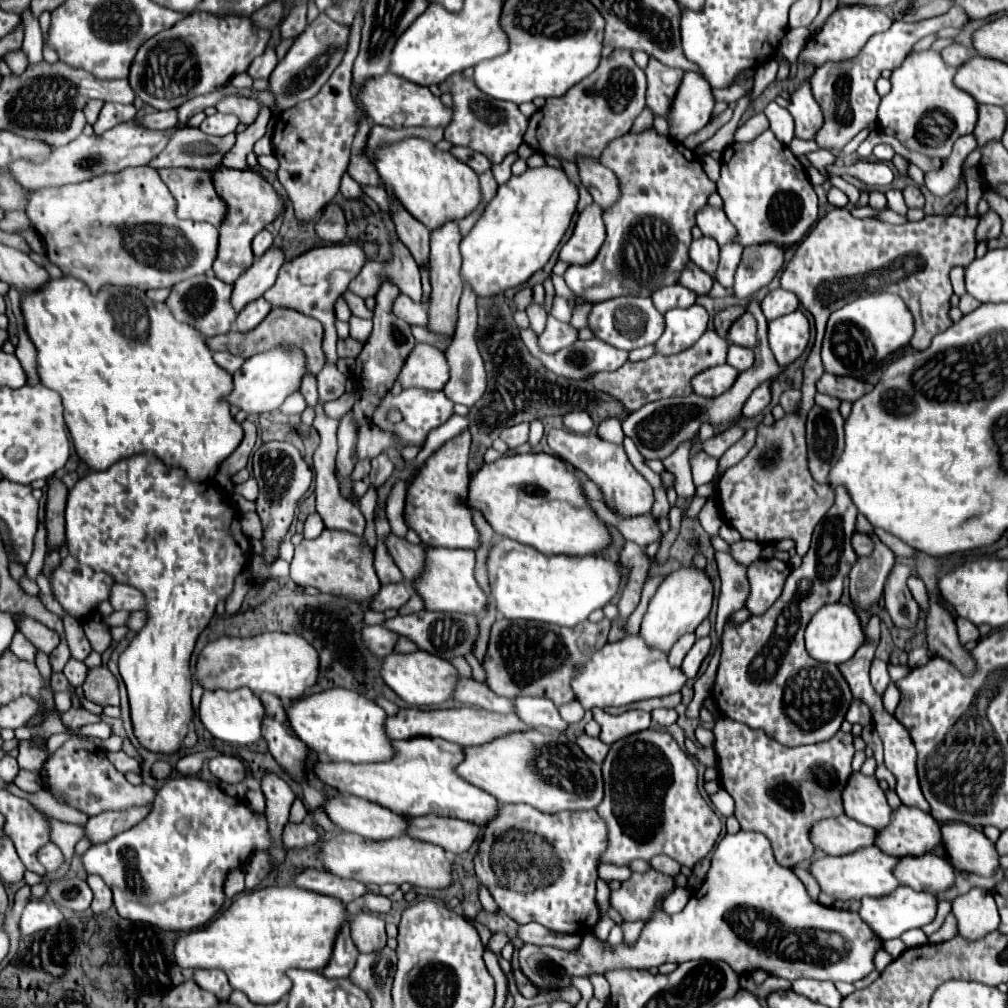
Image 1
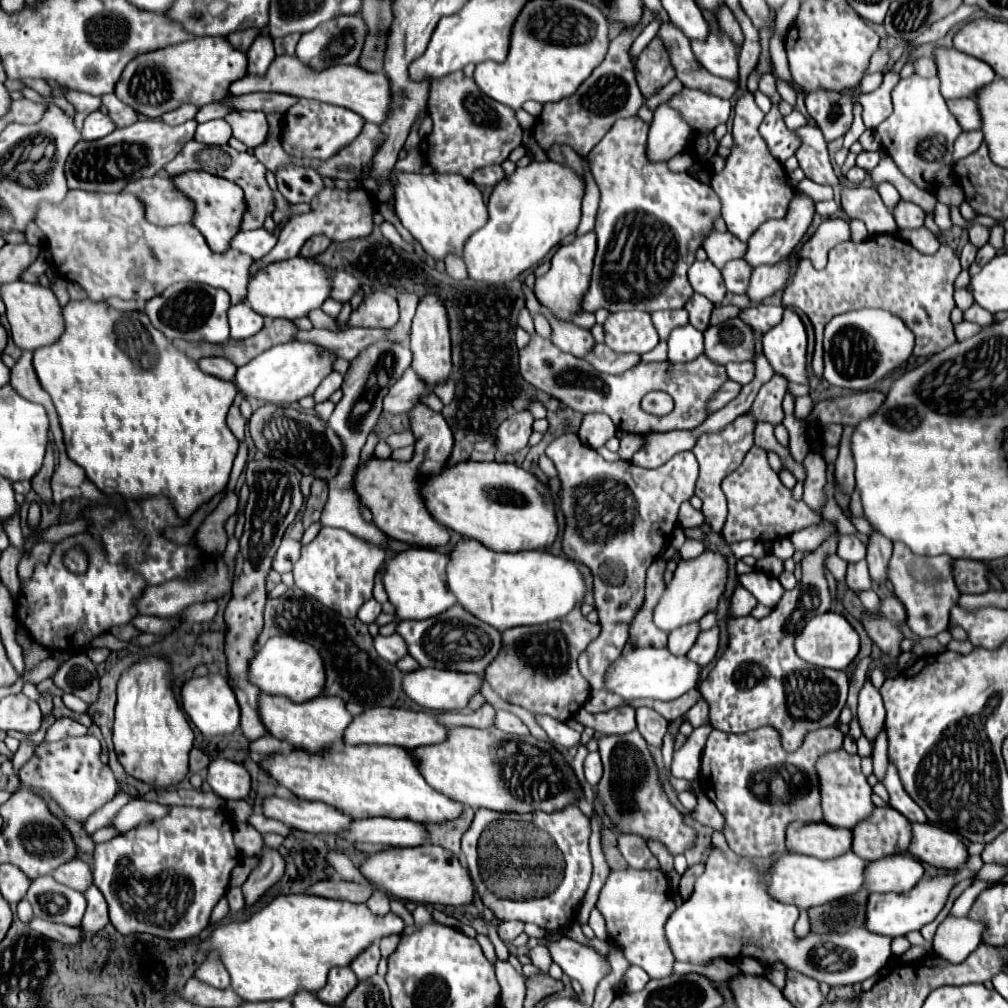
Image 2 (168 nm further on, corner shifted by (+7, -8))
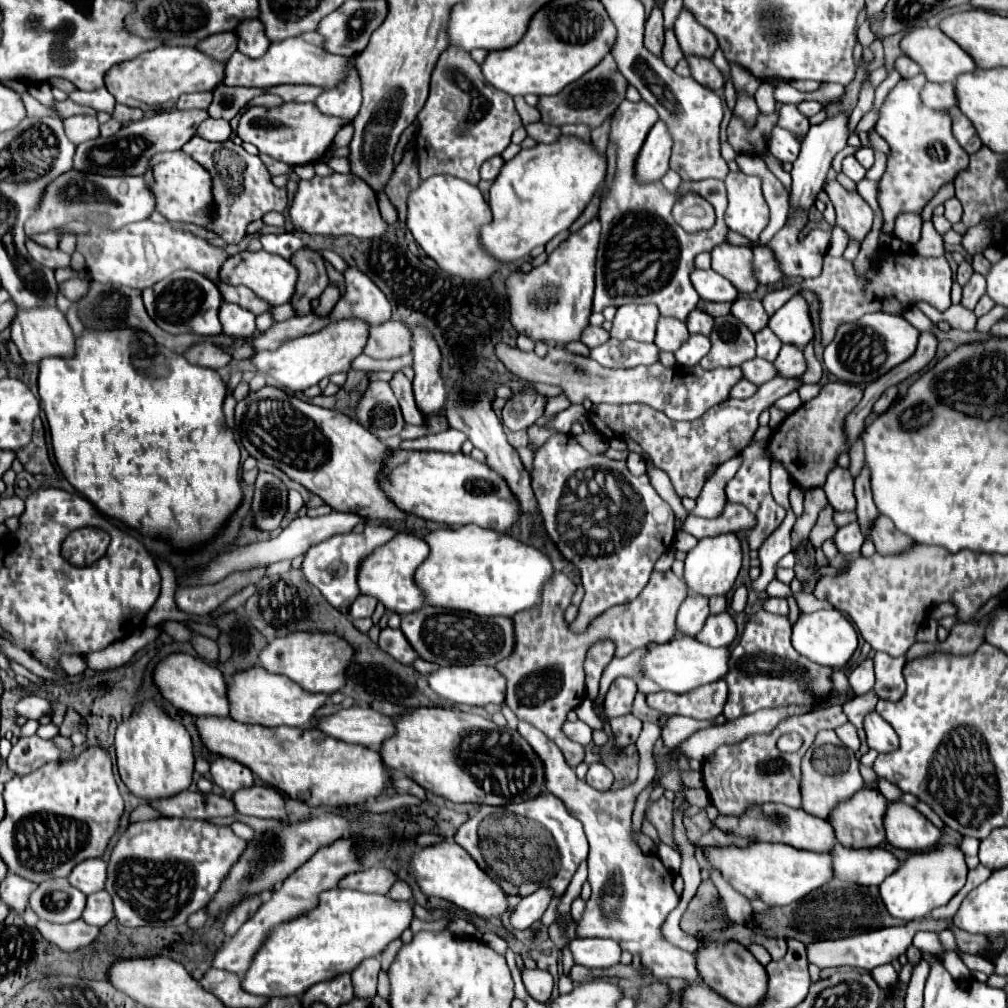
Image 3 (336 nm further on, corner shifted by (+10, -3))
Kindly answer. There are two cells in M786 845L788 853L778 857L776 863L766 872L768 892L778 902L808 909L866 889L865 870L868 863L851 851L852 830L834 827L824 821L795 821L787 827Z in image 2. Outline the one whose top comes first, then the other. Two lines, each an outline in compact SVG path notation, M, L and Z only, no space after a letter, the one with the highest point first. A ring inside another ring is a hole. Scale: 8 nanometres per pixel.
M791 822L786 831L788 853L831 860L851 851L853 832L826 822Z
M852 851L831 860L819 860L819 858L799 853L786 853L778 857L772 868L766 872L768 892L778 902L792 904L800 909L823 906L823 904L866 889L865 870L867 865L868 863L863 861L863 858L859 858Z

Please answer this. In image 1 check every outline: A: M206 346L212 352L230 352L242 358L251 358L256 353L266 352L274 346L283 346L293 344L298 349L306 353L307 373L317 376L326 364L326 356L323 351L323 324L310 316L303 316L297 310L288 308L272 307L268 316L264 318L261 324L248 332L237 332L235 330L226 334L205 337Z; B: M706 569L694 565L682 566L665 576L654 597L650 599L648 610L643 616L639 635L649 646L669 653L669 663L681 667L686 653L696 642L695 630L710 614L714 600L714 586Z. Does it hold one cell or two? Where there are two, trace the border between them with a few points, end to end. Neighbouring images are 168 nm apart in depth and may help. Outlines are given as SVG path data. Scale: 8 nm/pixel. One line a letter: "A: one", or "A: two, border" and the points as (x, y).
A: one
B: two, border (694, 633), (689, 632), (681, 636), (671, 646), (668, 650), (669, 652)

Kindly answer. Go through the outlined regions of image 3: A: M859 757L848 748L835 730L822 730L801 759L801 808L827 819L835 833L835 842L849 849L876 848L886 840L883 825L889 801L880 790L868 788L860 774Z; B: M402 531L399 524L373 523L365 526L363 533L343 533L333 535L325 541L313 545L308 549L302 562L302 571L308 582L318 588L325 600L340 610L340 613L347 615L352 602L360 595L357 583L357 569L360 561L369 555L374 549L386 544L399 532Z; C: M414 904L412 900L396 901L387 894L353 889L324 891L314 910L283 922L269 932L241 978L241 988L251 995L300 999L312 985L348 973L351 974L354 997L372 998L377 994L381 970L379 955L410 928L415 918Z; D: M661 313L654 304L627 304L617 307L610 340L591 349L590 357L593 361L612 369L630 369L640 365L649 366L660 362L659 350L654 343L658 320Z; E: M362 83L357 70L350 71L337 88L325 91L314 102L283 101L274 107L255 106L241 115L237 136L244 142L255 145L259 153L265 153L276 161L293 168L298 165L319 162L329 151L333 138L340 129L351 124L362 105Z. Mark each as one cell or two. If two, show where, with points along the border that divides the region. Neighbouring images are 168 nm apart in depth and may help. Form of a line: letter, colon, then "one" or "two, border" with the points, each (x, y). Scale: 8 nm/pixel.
A: two, border (864, 785), (852, 796), (839, 801), (828, 813), (827, 818)
B: one
C: two, border (378, 957), (371, 956), (365, 958), (351, 973)
D: two, border (611, 338), (628, 338), (643, 342), (653, 342)
E: two, border (314, 102), (320, 111), (350, 120)

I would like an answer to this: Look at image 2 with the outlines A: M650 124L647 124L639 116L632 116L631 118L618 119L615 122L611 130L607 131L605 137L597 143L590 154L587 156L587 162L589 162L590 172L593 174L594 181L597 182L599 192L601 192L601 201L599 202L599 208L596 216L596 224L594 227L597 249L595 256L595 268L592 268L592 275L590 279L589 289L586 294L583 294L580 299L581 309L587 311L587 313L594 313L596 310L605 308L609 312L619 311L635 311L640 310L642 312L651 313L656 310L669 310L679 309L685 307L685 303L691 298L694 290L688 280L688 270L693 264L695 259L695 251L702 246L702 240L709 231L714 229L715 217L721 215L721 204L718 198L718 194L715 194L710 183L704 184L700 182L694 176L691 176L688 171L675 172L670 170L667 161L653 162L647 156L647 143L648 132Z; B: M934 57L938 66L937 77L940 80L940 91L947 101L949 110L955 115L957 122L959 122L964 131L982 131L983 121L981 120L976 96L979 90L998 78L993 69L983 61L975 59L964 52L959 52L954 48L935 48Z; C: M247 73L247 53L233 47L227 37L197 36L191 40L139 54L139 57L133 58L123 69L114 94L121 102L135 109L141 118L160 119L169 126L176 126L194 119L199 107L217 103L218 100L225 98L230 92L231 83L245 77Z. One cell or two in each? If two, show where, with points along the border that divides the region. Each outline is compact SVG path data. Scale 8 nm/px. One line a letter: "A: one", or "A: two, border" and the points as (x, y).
A: one
B: two, border (975, 99), (961, 97), (947, 101)
C: two, border (198, 107), (194, 103), (182, 103), (174, 109), (166, 111), (159, 118)

